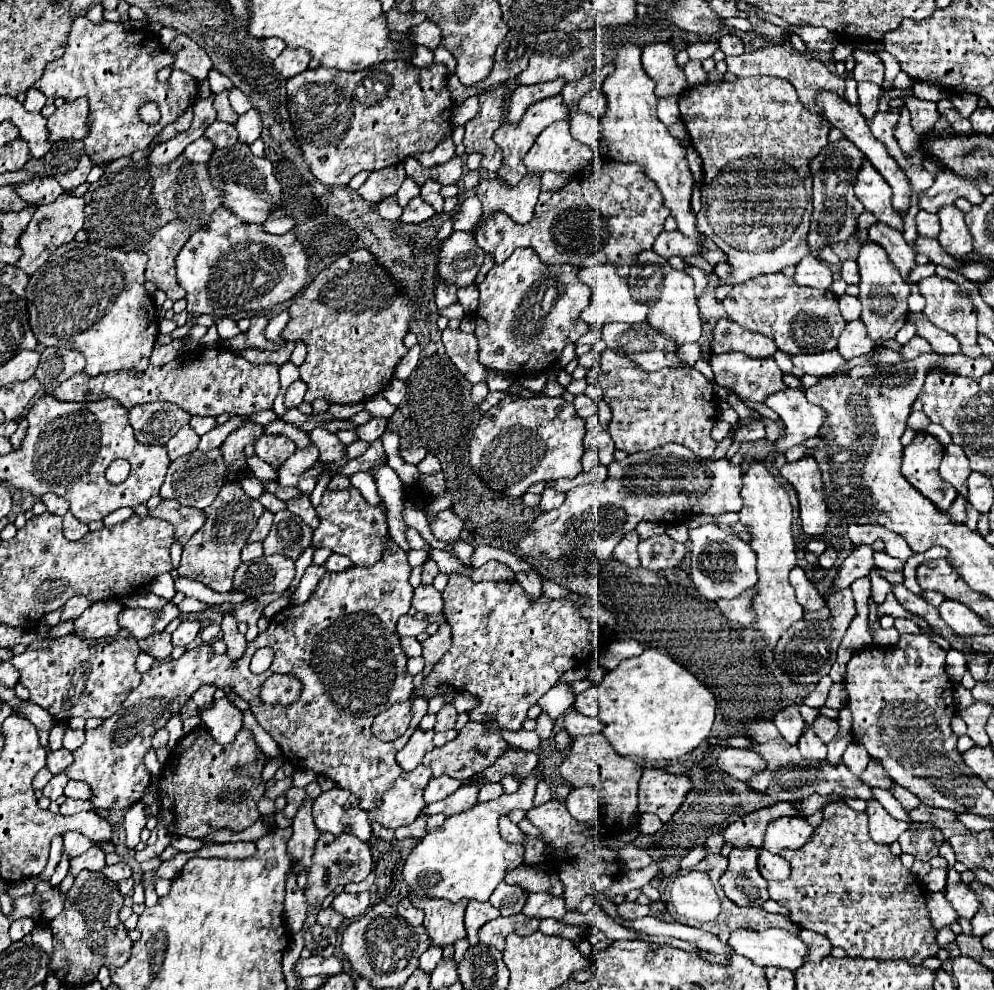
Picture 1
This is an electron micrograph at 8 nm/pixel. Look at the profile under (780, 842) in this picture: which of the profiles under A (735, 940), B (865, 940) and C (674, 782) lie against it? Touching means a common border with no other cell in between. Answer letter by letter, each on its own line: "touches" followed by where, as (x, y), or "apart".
A: apart
B: touches (801, 846)
C: apart

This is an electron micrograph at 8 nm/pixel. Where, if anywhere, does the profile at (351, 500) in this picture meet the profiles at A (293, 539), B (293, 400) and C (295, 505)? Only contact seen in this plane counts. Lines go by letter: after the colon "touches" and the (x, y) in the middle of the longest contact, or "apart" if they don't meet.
A: touches (312, 536)
B: apart
C: touches (317, 517)

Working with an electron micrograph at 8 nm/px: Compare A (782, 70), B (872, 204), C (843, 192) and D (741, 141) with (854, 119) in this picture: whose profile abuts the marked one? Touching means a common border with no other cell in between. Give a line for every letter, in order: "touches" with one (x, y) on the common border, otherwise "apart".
A: touches (827, 91)
B: touches (887, 183)
C: touches (856, 146)
D: touches (825, 119)

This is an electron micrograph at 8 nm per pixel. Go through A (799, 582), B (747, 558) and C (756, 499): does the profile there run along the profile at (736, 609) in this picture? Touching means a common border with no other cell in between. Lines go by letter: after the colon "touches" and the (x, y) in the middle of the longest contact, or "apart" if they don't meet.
A: apart
B: touches (736, 595)
C: touches (753, 606)

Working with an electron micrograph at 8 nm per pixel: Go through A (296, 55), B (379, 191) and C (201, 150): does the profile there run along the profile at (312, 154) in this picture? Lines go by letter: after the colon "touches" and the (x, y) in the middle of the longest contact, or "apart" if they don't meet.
A: touches (297, 74)
B: touches (387, 167)
C: apart

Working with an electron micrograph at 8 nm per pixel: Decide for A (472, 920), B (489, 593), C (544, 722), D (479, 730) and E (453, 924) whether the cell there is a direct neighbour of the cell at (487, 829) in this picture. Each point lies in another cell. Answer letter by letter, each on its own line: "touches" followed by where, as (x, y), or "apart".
A: touches (478, 901)
B: touches (501, 727)
C: touches (537, 735)
D: touches (498, 733)
E: touches (441, 898)

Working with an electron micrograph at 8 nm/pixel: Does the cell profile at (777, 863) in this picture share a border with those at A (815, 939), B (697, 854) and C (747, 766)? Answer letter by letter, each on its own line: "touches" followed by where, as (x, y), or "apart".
A: apart
B: apart
C: apart

